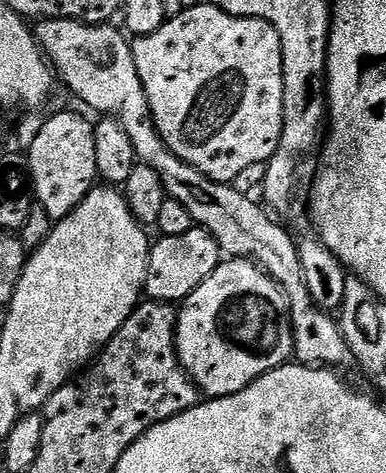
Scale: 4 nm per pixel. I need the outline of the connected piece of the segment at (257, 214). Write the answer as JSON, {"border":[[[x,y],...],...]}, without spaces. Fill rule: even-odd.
{"border":[[[44,18],[34,27],[33,33],[62,85],[64,82],[99,116],[114,116],[117,119],[121,128],[125,128],[129,140],[133,140],[136,159],[161,176],[167,196],[188,209],[196,227],[207,230],[227,258],[247,258],[250,262],[258,262],[271,279],[282,286],[283,293],[291,303],[291,329],[295,332],[294,361],[316,368],[354,367],[355,357],[338,321],[328,311],[317,308],[317,304],[313,304],[313,296],[309,296],[296,239],[291,239],[290,232],[281,223],[274,222],[270,218],[272,215],[258,201],[255,203],[249,195],[242,194],[238,185],[218,182],[205,176],[193,168],[193,164],[185,164],[185,160],[178,158],[169,144],[165,144],[155,123],[153,108],[149,108],[145,84],[141,84],[141,76],[137,76],[137,60],[133,60],[132,43],[128,35],[116,26],[90,26],[87,22],[68,18]]]}

